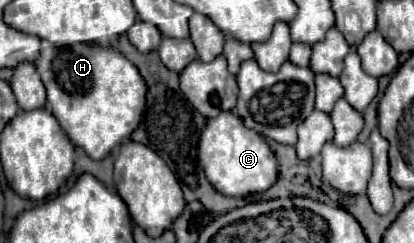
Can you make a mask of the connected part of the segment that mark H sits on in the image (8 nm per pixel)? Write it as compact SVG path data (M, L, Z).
M44 44L34 62L48 92L48 106L68 138L84 148L90 158L104 158L140 124L146 84L138 68L114 48L100 44L74 44L58 48Z

